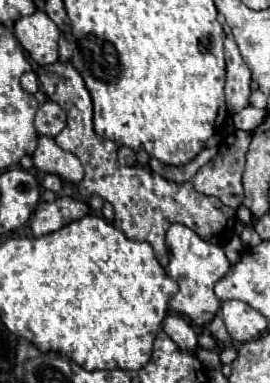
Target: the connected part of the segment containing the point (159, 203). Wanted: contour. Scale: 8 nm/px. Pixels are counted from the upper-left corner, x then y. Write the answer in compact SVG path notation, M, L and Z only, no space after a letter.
M57 60L49 66L41 66L37 70L37 80L39 80L43 92L47 94L47 98L57 102L67 112L67 126L55 136L55 142L63 150L75 154L85 168L85 176L77 184L81 198L87 200L89 196L99 194L103 200L111 202L111 206L115 208L113 224L119 230L123 230L127 238L139 240L139 242L143 242L143 240L149 242L153 246L153 250L157 254L155 258L159 260L161 266L167 266L167 258L169 258L167 244L165 244L165 232L175 222L185 224L191 230L197 230L197 234L201 238L205 238L207 242L215 242L215 244L225 244L235 234L235 222L237 222L235 210L225 206L219 198L199 194L191 182L177 186L157 174L151 174L145 168L119 166L119 162L117 162L119 146L109 138L97 136L93 130L91 96L83 84L83 78L79 76L79 72L75 70L75 66L71 62Z

